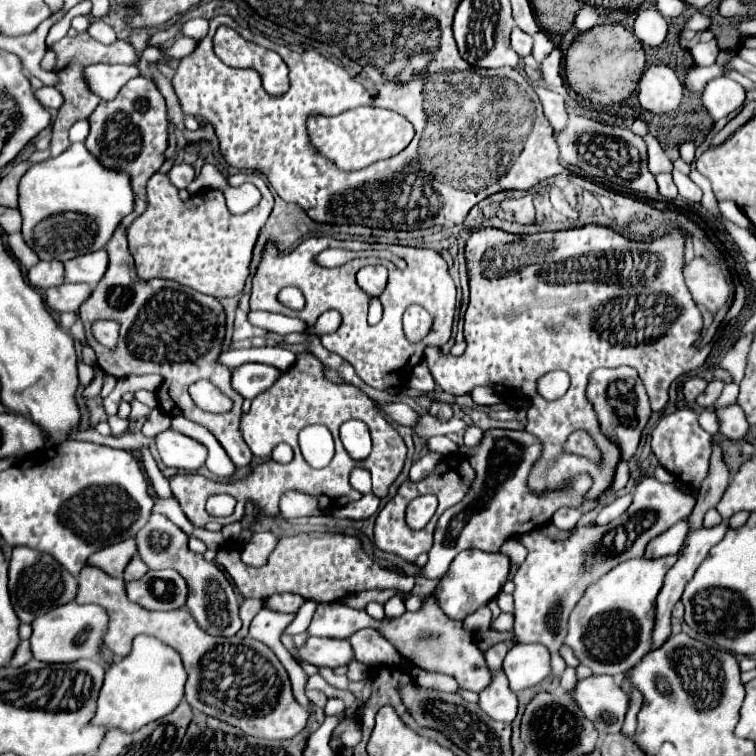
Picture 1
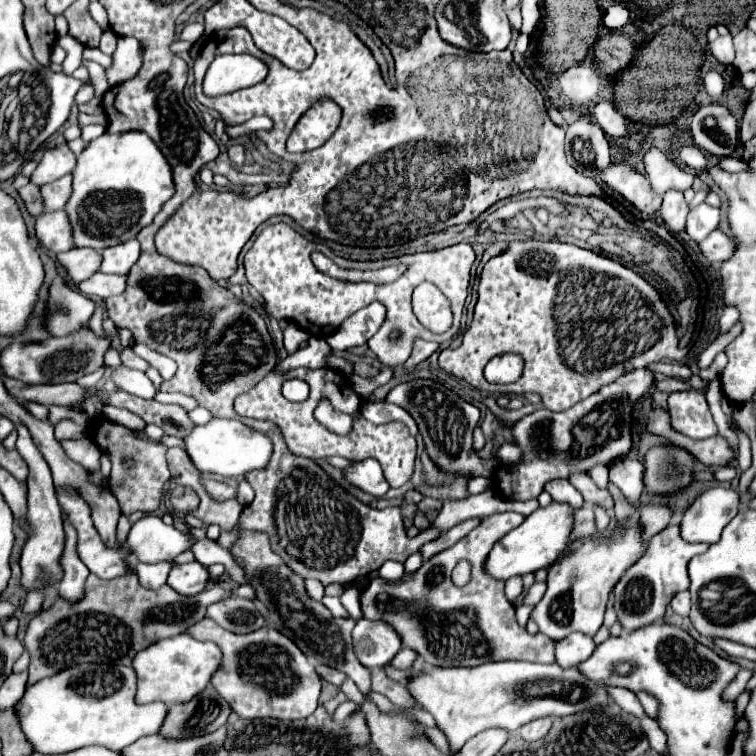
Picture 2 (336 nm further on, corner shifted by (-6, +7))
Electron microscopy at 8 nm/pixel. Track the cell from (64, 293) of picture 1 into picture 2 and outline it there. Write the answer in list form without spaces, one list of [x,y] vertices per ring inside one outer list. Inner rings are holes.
[[[97,272],[95,276],[91,276],[89,280],[79,284],[79,292],[83,292],[89,298],[107,300],[107,298],[111,298],[115,294],[123,294],[125,286],[127,286],[127,276]]]

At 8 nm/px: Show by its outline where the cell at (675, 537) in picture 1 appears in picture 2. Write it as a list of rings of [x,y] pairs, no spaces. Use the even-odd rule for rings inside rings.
[[[719,486],[703,492],[683,514],[681,536],[687,542],[717,542],[723,528],[737,516],[739,504],[739,492],[731,488]]]

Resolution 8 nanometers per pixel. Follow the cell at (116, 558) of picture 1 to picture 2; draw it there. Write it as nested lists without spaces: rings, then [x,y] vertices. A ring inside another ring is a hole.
[[[143,516],[129,532],[127,546],[139,562],[171,562],[185,550],[191,550],[195,536],[167,526],[159,516]]]

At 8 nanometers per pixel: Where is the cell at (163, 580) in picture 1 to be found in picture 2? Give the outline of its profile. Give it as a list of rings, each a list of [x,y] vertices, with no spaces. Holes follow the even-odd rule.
[[[187,562],[187,564],[173,566],[169,572],[169,580],[167,580],[167,584],[183,596],[193,596],[193,594],[203,592],[207,582],[209,582],[209,572],[199,562]]]

